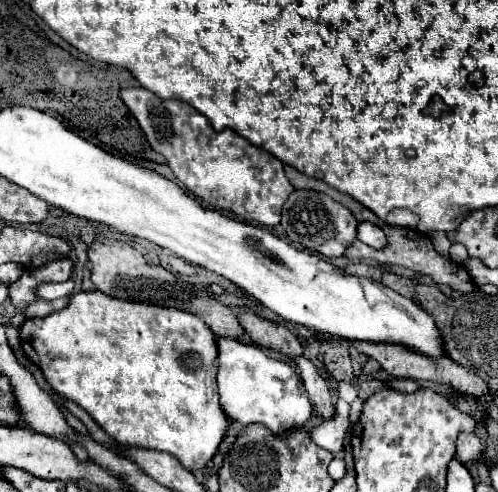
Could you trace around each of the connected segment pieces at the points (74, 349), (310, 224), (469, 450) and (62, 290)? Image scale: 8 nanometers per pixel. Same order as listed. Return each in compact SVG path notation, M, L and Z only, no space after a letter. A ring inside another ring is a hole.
M92 290L74 294L60 312L26 320L20 328L20 340L24 354L32 364L40 366L48 384L62 398L82 406L116 442L168 452L190 472L204 470L212 462L232 424L218 396L216 336L190 312L118 300Z
M294 190L282 210L282 228L286 236L308 250L314 250L326 258L338 258L356 238L356 218L348 208L334 202L330 196L314 190Z
M460 434L456 442L456 460L462 464L476 462L482 454L482 440L476 434Z
M66 280L62 284L42 284L38 288L38 296L44 298L44 300L58 300L58 298L70 296L72 294L72 288L74 288L74 282L72 280Z

